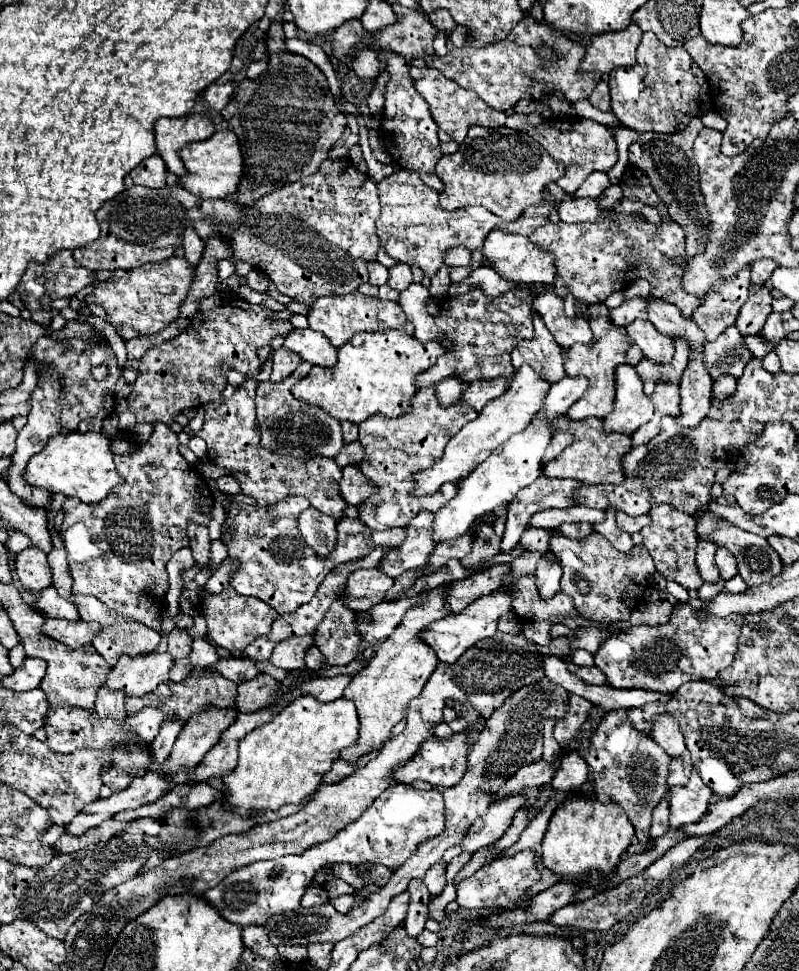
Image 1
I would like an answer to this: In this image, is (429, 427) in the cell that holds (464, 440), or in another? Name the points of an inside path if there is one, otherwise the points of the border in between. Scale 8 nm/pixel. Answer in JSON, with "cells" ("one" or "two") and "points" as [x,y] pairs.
{"cells":"two","points":[[454,436],[446,444],[443,456],[438,461],[435,461],[429,469],[415,473],[413,480]]}

